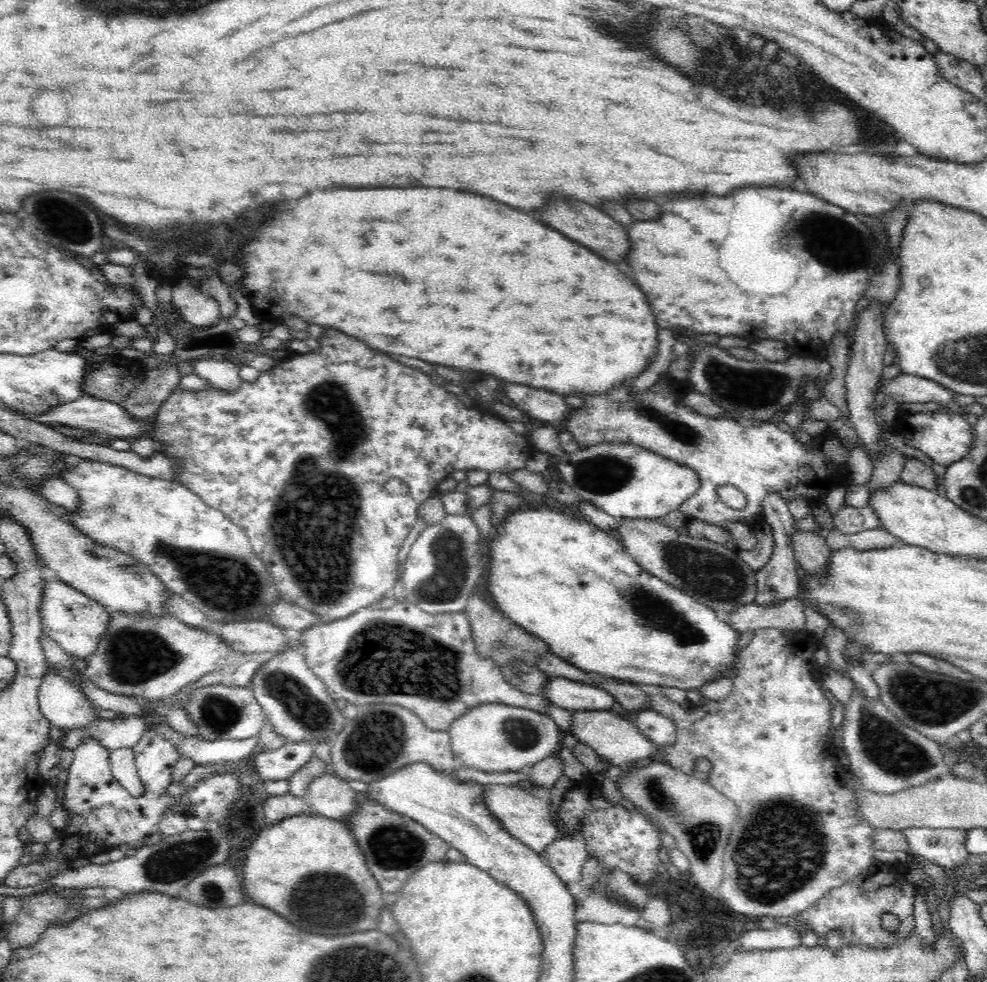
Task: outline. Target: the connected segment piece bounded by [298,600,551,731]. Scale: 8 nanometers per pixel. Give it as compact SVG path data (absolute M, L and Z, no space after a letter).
M406 600L396 602L392 608L360 608L346 619L306 628L298 640L310 670L326 685L332 699L344 698L355 705L400 705L414 711L429 729L448 731L464 712L482 704L508 704L548 715L548 699L518 690L491 658L477 653L473 630L463 612L432 615Z

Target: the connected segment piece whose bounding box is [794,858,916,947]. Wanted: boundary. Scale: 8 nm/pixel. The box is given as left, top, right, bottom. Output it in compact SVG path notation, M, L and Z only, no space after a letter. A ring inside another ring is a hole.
M878 859L858 874L854 880L836 888L830 888L822 900L818 900L812 908L796 916L809 924L813 932L825 936L834 929L842 931L842 938L848 943L860 943L864 947L885 947L897 943L914 932L914 898L916 898L915 883L906 878L906 863L889 864ZM884 912L895 914L900 919L901 925L897 931L890 933L881 925L881 916Z

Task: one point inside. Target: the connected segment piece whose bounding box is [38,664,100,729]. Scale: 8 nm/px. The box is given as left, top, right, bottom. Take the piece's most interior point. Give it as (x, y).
(65, 705)

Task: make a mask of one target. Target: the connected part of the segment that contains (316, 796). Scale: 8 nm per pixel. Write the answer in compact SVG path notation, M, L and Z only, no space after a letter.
M322 774L310 782L305 798L312 812L345 821L358 808L362 796L340 777Z

